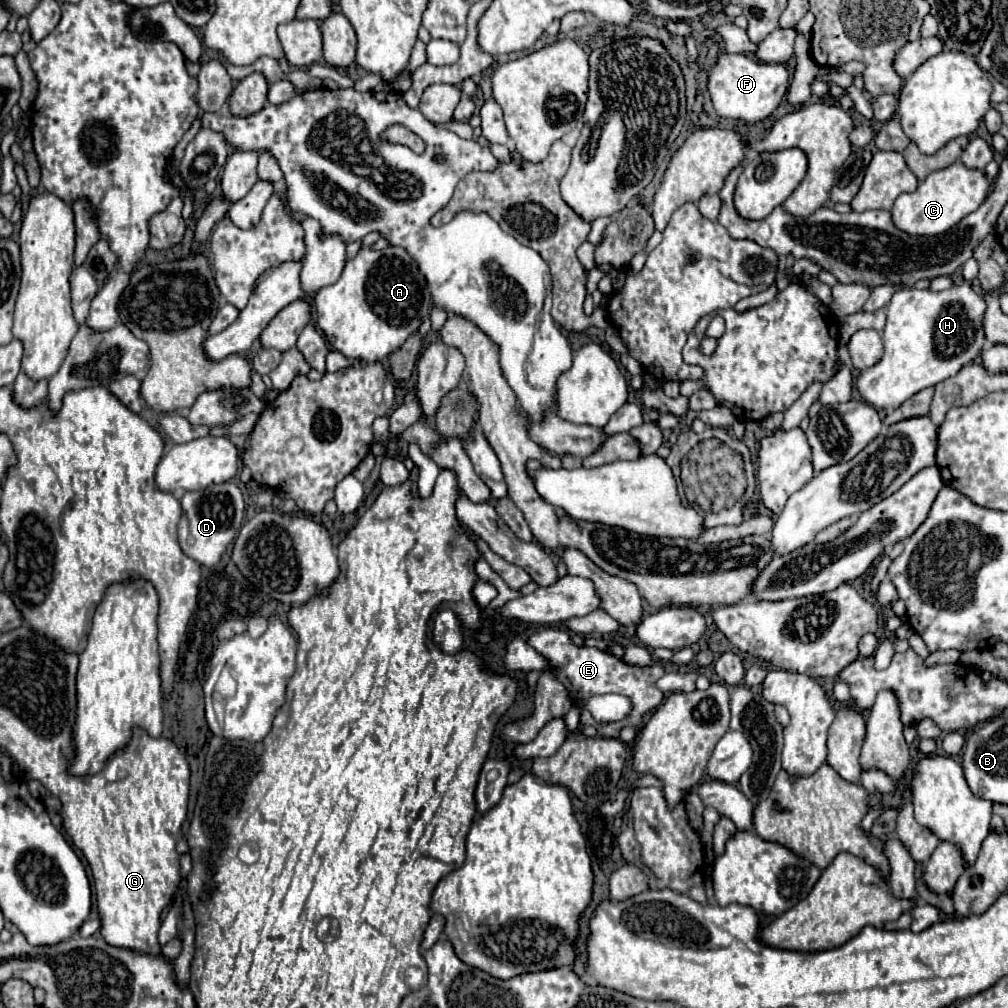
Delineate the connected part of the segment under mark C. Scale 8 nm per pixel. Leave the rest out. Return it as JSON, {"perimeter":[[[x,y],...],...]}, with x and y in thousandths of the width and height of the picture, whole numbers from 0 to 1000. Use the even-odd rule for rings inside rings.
{"perimeter":[[[953,159],[939,167],[924,171],[916,181],[912,181],[908,190],[892,192],[884,206],[886,222],[904,234],[928,234],[939,226],[951,222],[959,212],[967,210],[981,192],[981,179],[975,169],[959,167]]]}

